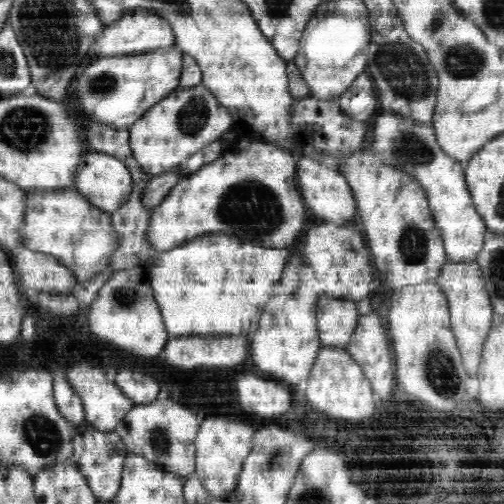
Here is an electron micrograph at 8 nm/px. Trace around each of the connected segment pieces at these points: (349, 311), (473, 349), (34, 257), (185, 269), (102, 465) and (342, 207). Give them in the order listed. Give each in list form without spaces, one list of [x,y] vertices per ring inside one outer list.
[[[318,300],[317,318],[318,338],[321,338],[322,348],[342,348],[350,340],[360,320],[356,302],[350,300]]]
[[[475,261],[447,262],[437,276],[436,281],[442,287],[450,310],[450,325],[456,337],[463,365],[469,377],[477,375],[483,346],[489,338],[495,318],[494,308],[483,279],[481,268]]]
[[[26,248],[15,251],[14,269],[20,286],[32,297],[35,293],[65,293],[78,284],[73,269],[50,254]]]
[[[211,233],[208,235],[201,235],[194,241],[186,242],[184,245],[176,246],[166,252],[159,253],[157,260],[151,268],[144,271],[149,283],[151,284],[153,295],[157,301],[158,307],[162,312],[162,319],[164,319],[166,331],[169,336],[234,336],[246,337],[250,340],[255,337],[255,333],[259,328],[259,321],[265,308],[264,305],[270,301],[270,296],[274,294],[275,286],[282,280],[282,272],[286,268],[288,262],[289,249],[285,248],[266,248],[262,245],[252,244],[251,242],[243,241],[235,236],[226,236],[222,233]]]
[[[83,422],[77,426],[76,436],[73,438],[72,461],[78,466],[82,474],[88,479],[90,489],[101,502],[112,501],[120,490],[120,480],[128,452],[120,442],[116,432],[100,432],[97,428]]]
[[[302,156],[297,162],[297,188],[302,200],[314,214],[328,223],[350,225],[357,211],[357,204],[345,175],[336,167],[324,165],[318,159]]]

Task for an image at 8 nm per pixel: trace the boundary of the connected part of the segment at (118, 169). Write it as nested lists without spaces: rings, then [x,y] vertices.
[[[88,151],[81,156],[72,186],[90,201],[90,204],[104,212],[116,212],[130,196],[133,190],[133,176],[120,157],[110,156],[109,153]]]

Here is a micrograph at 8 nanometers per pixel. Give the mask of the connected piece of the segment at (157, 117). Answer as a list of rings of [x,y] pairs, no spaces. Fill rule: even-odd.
[[[202,83],[188,88],[178,87],[154,107],[150,107],[131,127],[129,127],[129,147],[136,157],[139,167],[148,176],[158,176],[170,171],[174,166],[182,166],[188,157],[196,154],[208,144],[216,142],[224,132],[231,130],[232,115],[230,111],[218,103],[217,97]]]

